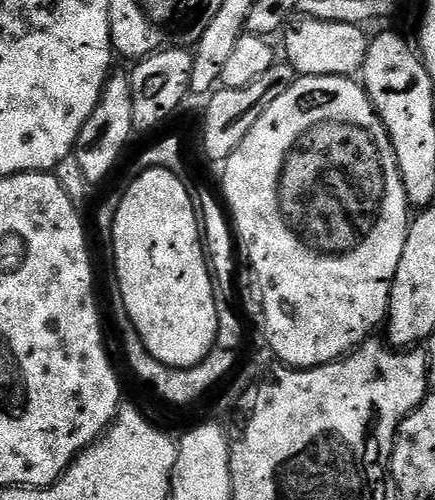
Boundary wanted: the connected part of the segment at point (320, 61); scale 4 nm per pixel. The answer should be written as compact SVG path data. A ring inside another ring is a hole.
M299 18L286 32L287 37L283 40L283 48L287 51L285 60L293 65L299 76L354 77L362 69L369 43L369 36L366 36L363 28L345 26L341 22L317 22Z

